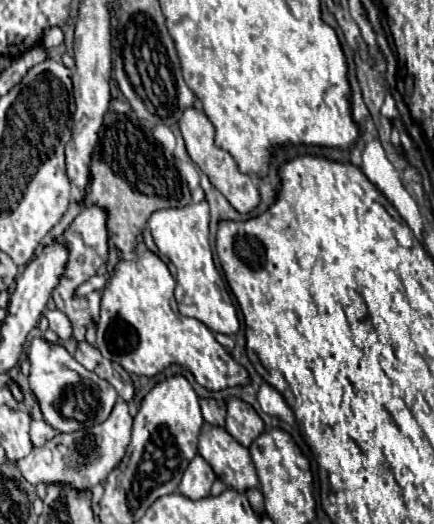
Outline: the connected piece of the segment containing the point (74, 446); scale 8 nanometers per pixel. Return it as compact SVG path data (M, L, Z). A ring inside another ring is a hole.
M120 398L108 420L104 420L102 424L96 424L88 430L76 430L72 434L58 432L44 446L34 448L30 456L16 462L16 466L32 486L68 484L72 486L72 490L80 494L84 490L92 490L96 484L104 484L108 474L114 468L118 468L130 444L130 430L132 430L132 418L128 414L128 404Z

